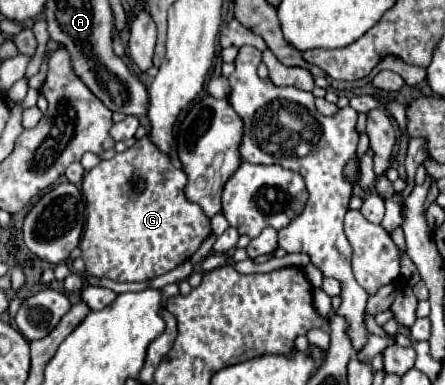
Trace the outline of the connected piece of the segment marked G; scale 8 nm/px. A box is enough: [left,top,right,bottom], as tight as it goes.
[80,138,210,282]

